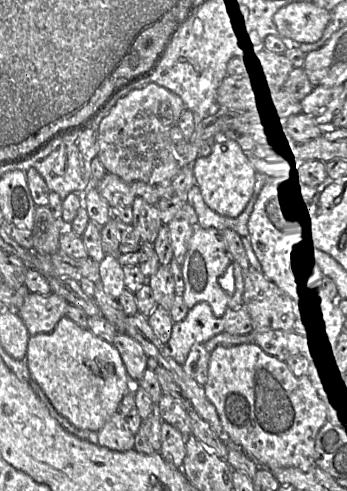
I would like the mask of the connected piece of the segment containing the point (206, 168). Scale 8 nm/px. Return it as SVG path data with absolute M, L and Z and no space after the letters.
M231 140L216 143L205 158L197 158L193 163L196 186L205 204L215 213L237 218L250 201L255 186L255 171L245 152Z

